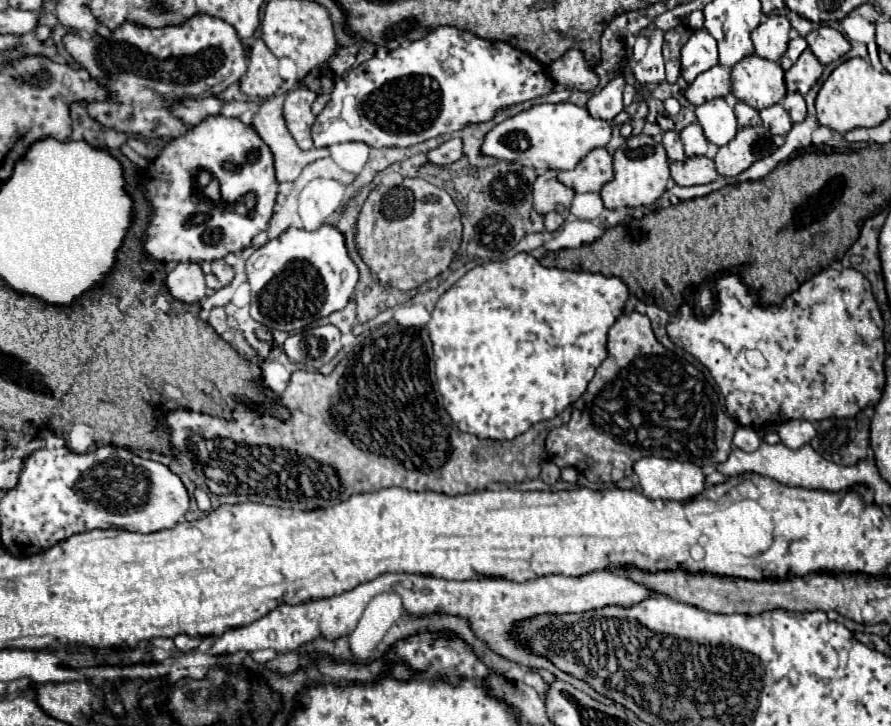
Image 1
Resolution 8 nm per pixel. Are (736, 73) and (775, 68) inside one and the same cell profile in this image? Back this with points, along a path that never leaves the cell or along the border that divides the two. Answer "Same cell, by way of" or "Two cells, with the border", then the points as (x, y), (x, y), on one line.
Same cell, by way of (750, 81)

